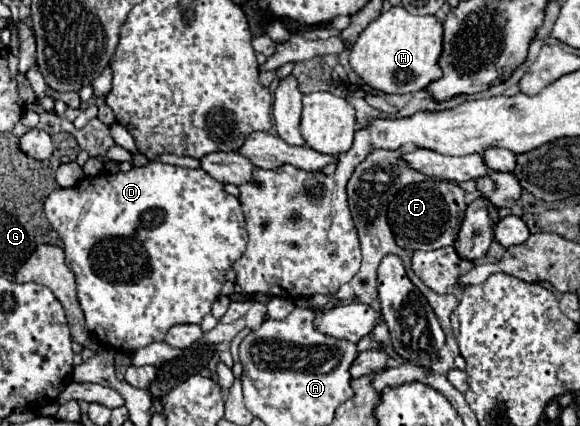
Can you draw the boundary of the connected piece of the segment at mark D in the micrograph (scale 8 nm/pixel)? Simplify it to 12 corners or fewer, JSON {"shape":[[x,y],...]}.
{"shape":[[148,162],[54,190],[88,330],[118,352],[200,324],[240,202]]}

